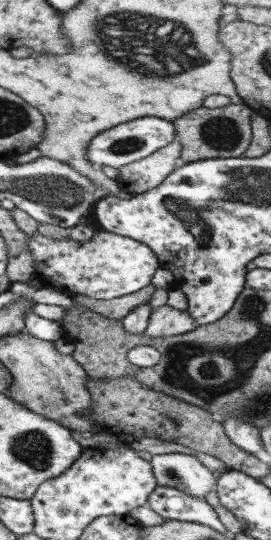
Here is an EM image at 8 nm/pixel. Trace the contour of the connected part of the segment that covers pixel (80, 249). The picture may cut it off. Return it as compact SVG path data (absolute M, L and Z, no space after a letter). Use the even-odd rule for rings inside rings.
M99 228L84 242L71 238L52 239L40 233L28 234L26 247L34 259L36 273L46 288L68 295L85 295L90 299L112 299L148 286L154 270L158 268L156 255L140 241L108 233Z

